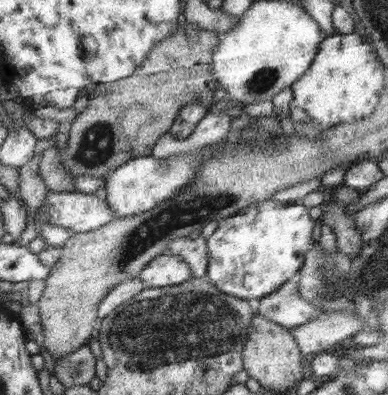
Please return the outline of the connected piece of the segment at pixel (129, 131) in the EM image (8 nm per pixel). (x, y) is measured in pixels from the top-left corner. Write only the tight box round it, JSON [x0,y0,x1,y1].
[59,21,220,178]

